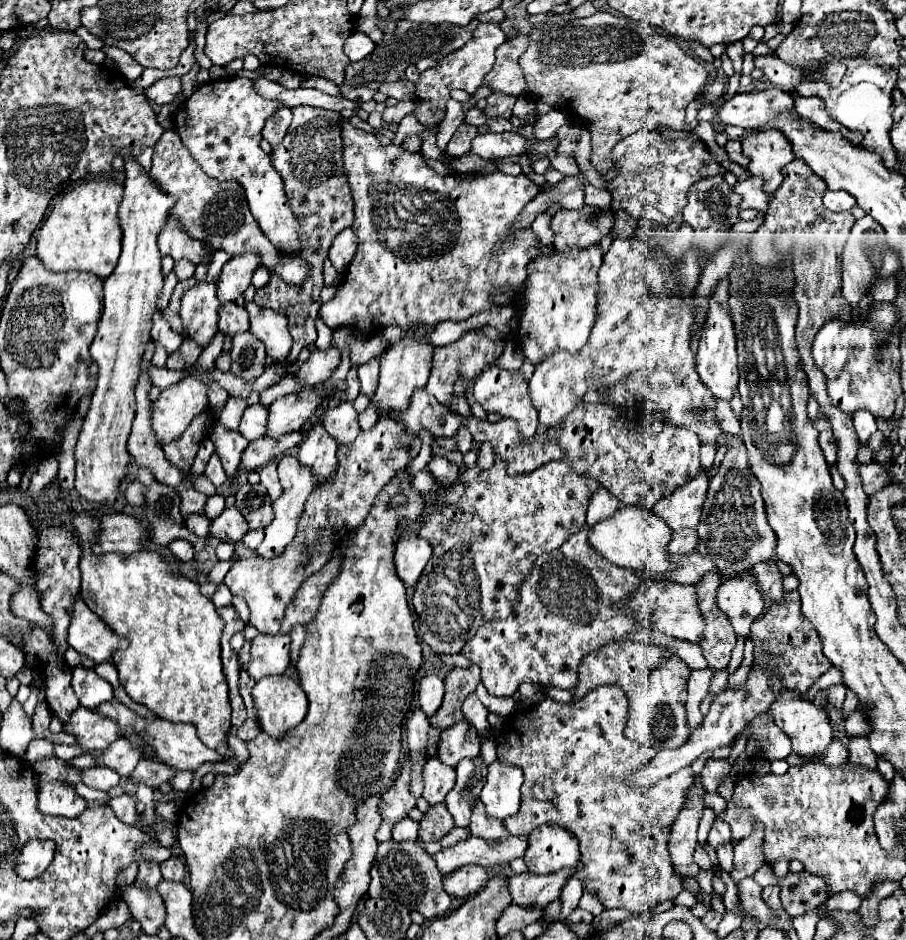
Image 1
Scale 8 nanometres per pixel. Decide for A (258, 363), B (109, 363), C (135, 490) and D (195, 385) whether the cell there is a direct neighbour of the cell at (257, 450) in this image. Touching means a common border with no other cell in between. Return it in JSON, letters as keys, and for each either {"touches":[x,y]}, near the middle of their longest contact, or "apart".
{"A":"apart","B":"apart","C":"apart","D":"apart"}

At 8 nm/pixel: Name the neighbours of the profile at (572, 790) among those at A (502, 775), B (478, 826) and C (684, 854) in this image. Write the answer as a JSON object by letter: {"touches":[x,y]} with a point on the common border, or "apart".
{"A":{"touches":[520,786]},"B":{"touches":[507,829]},"C":{"touches":[669,831]}}

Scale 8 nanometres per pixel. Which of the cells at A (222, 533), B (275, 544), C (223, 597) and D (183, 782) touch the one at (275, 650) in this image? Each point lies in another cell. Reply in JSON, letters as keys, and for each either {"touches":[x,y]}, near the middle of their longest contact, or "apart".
{"A":"apart","B":"apart","C":"apart","D":"apart"}

